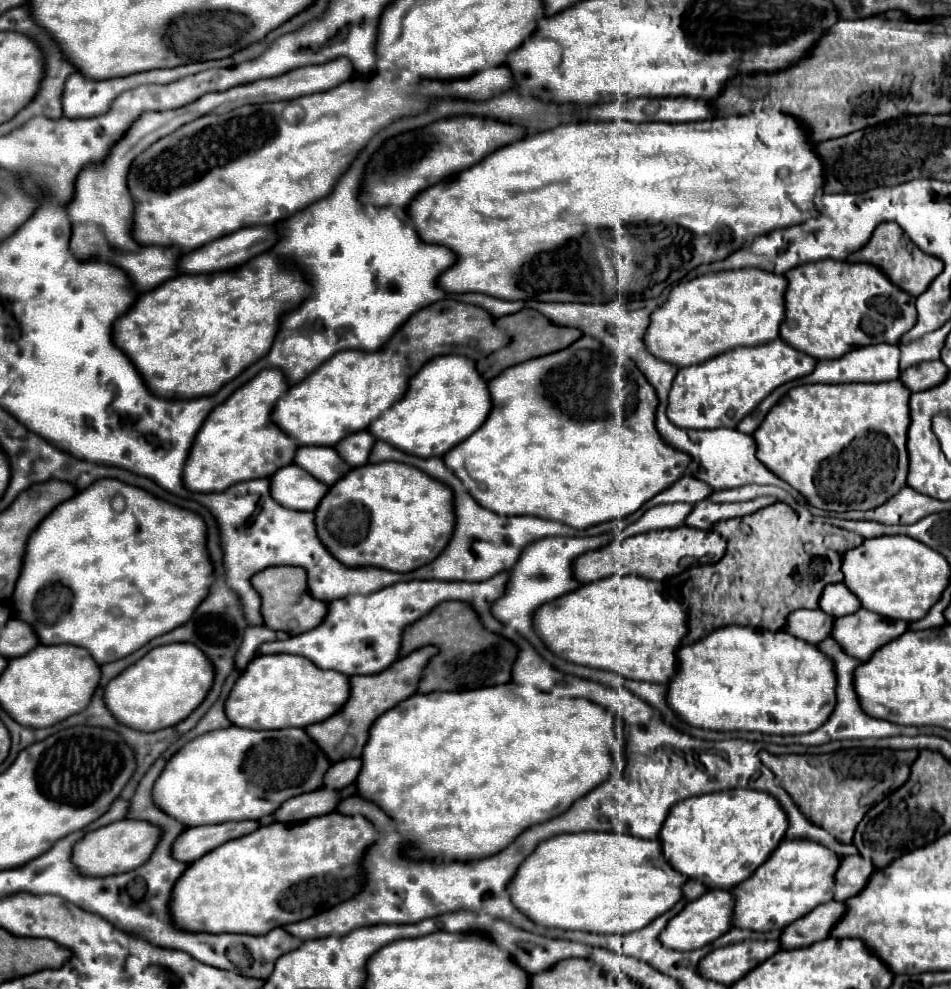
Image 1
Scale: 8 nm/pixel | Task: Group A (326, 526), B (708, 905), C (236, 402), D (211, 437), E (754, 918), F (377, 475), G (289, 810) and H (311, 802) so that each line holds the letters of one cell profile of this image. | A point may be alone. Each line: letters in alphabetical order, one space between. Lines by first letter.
A F
B
C D
E
G H

